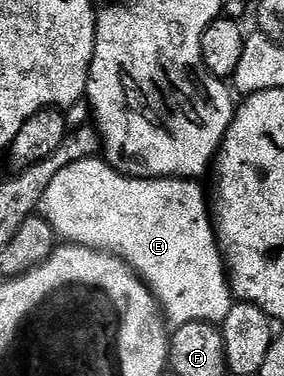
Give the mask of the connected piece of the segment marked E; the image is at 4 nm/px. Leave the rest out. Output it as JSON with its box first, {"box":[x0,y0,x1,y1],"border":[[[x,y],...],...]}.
{"box":[41,158,233,327],"border":[[[102,158],[82,159],[76,163],[65,165],[57,177],[53,177],[49,189],[45,189],[45,197],[41,204],[41,214],[49,225],[53,225],[56,236],[67,243],[75,243],[78,247],[92,247],[95,251],[106,251],[122,259],[140,279],[146,283],[147,288],[155,294],[159,301],[159,306],[163,308],[163,313],[168,324],[180,327],[193,321],[202,323],[222,324],[225,317],[229,317],[229,309],[233,302],[231,293],[231,284],[227,268],[223,261],[223,255],[219,251],[219,240],[215,238],[215,224],[213,222],[212,212],[209,210],[209,199],[203,196],[203,191],[199,188],[198,182],[189,179],[138,179],[132,175],[122,175],[120,171],[115,170],[110,163]]]}

